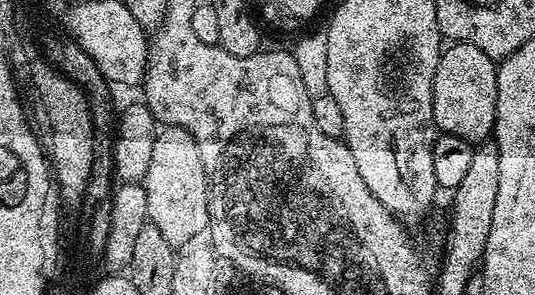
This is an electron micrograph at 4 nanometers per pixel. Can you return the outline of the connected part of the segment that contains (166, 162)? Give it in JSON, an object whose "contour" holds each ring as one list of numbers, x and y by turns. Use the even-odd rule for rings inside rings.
{"contour":[[163,126,155,134,152,141,152,162,148,165,148,173,144,180,146,196,148,197,148,222,156,225,160,233,164,235,164,241,168,241,175,249,181,249,193,244,198,234,207,230,210,214,208,213,208,185,204,177,204,165,200,161,200,149,196,149,196,141,192,133,188,133,182,127]]}

